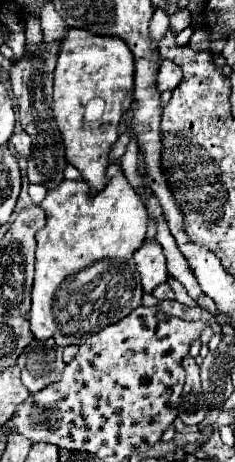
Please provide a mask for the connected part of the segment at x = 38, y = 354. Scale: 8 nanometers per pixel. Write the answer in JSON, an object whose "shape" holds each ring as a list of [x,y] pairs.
{"shape":[[[54,339],[32,341],[18,357],[18,367],[22,371],[22,383],[30,393],[36,393],[50,383],[60,379],[64,369],[62,349]]]}

